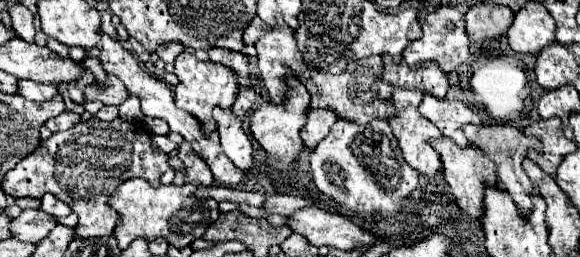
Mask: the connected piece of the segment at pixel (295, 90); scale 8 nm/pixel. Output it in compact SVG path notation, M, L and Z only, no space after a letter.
M286 74L286 80L288 80L288 92L286 92L286 98L282 104L266 102L250 114L250 132L258 140L258 144L268 152L266 162L278 170L292 168L298 152L302 150L304 144L300 138L300 130L306 122L306 110L310 106L310 94L308 94L306 86L294 74Z

